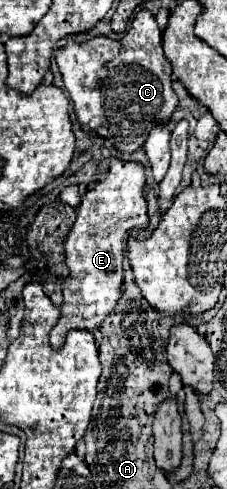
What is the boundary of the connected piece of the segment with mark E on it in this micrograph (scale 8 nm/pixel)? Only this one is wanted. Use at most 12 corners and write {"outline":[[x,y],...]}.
{"outline":[[112,158],[66,238],[62,316],[94,332],[122,296],[122,258],[148,226],[144,166]]}

